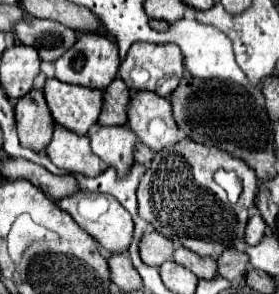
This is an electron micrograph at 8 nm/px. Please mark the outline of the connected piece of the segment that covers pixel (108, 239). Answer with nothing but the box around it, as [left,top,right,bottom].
[57,191,133,253]

